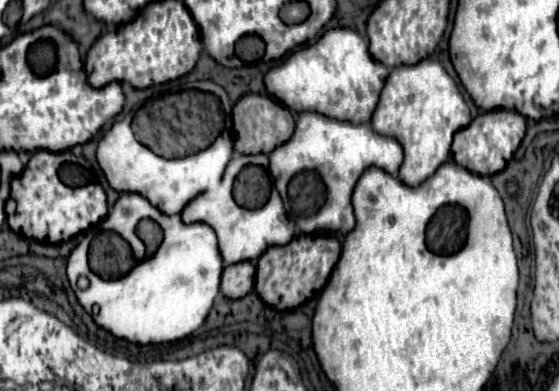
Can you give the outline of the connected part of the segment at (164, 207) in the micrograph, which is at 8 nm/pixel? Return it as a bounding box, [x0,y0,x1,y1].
[97,116,233,214]

